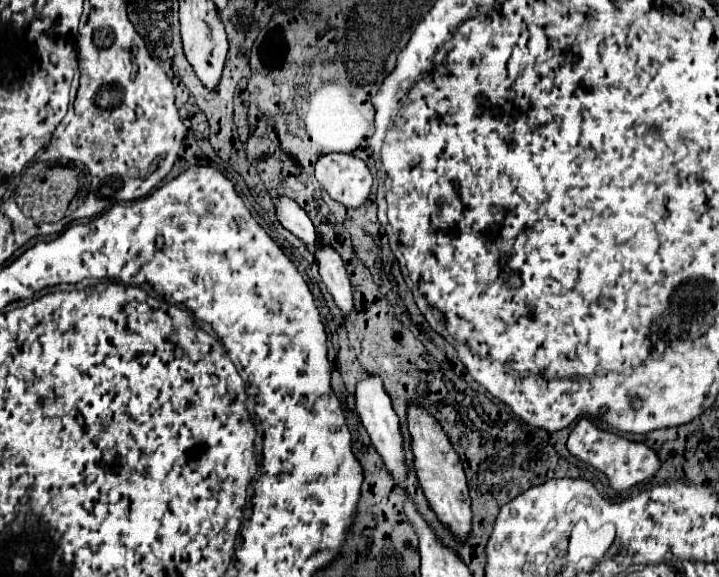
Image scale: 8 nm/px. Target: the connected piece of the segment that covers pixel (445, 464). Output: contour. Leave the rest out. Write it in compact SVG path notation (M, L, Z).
M409 407L409 433L411 433L411 447L415 455L415 469L425 491L427 501L431 503L433 511L437 513L439 521L449 525L455 535L465 537L471 527L471 509L469 509L469 487L463 471L463 463L455 453L453 445L449 443L447 435L439 427L439 423L421 407Z

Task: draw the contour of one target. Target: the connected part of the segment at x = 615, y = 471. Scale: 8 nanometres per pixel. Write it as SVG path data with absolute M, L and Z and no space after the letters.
M581 417L577 421L577 425L573 427L569 441L567 441L567 449L575 459L579 459L579 461L591 465L593 469L605 473L613 491L617 491L617 493L653 477L661 467L659 455L651 447L647 447L645 443L635 443L635 441L625 439L625 437L601 431L587 417Z

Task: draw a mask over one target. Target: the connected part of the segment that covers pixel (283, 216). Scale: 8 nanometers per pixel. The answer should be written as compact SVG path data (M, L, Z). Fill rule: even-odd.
M279 197L275 203L279 221L285 229L289 229L295 237L299 237L303 243L307 243L309 249L315 249L319 243L323 243L323 237L315 229L313 221L307 217L307 213L289 197Z

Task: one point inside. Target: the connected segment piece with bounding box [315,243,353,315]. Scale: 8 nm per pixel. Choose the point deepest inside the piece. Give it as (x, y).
(331, 267)

